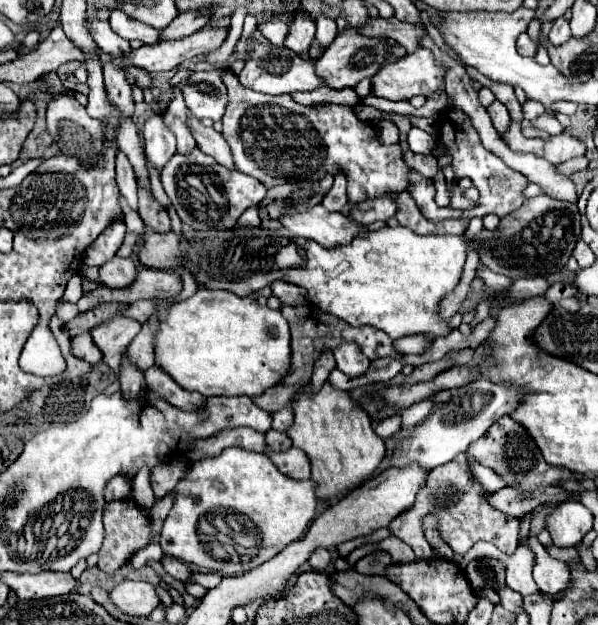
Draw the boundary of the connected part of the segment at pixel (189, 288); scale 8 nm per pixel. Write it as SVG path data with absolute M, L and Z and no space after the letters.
M181 267L181 277L183 280L183 289L175 298L168 299L169 302L187 299L187 297L193 295L193 293L198 289L198 284L195 281L195 278L184 267Z

